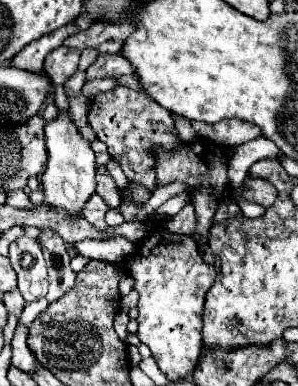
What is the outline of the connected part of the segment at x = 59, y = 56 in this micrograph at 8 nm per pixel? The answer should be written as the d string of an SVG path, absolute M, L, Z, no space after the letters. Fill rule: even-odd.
M60 46L56 50L52 50L46 60L44 60L44 72L52 78L54 82L54 96L56 96L56 106L60 108L68 108L68 100L64 94L64 84L66 80L78 70L78 62L80 62L80 50L78 48L66 48Z

